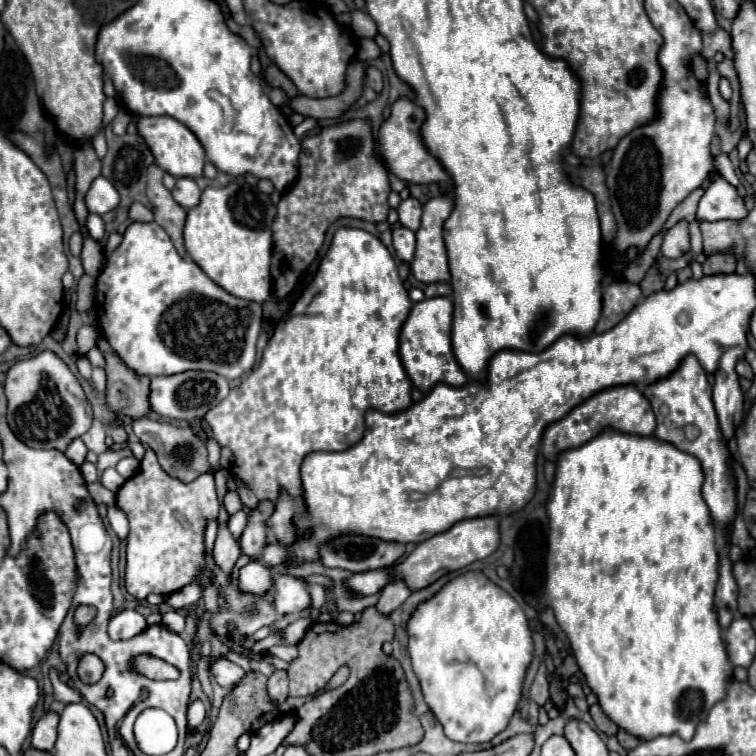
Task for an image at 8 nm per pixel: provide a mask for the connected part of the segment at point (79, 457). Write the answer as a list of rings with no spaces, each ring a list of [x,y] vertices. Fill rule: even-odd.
[[[74,439],[68,447],[66,447],[66,457],[72,461],[72,463],[76,463],[78,467],[84,463],[84,457],[86,457],[86,445],[82,443],[82,439]]]

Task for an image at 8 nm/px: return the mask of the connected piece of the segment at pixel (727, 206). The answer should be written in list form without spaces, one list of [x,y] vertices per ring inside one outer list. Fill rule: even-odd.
[[[718,177],[704,193],[698,203],[698,221],[722,221],[722,219],[744,219],[748,215],[744,201],[738,197],[736,187],[732,187],[724,177]]]

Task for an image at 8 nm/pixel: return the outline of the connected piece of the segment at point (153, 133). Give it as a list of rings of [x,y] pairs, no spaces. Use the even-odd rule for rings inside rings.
[[[162,115],[162,117],[140,117],[138,121],[138,133],[144,137],[144,141],[148,141],[148,147],[152,149],[152,155],[156,159],[156,165],[174,175],[174,177],[202,177],[204,173],[204,165],[206,165],[206,153],[200,145],[200,141],[196,139],[196,135],[180,121]]]

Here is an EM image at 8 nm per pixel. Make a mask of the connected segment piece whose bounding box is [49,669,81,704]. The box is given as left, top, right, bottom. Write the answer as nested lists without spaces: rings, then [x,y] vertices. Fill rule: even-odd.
[[[51,669],[49,677],[53,686],[53,697],[55,700],[65,704],[81,702],[80,694],[74,691],[74,689],[69,687],[67,684],[63,683],[56,670]]]

